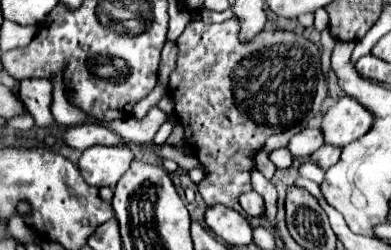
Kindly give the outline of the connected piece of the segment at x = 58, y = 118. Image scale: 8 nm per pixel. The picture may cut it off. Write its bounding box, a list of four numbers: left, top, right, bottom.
[50,72,92,128]

